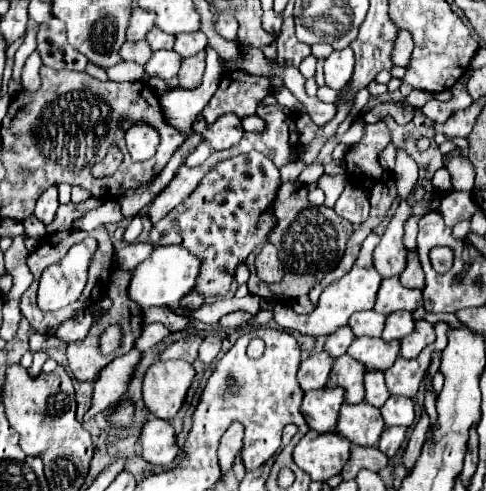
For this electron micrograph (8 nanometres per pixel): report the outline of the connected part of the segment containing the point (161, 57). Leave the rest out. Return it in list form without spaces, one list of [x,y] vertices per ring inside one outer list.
[[[157,50],[145,64],[145,72],[161,80],[173,80],[181,68],[183,58],[173,50]]]

